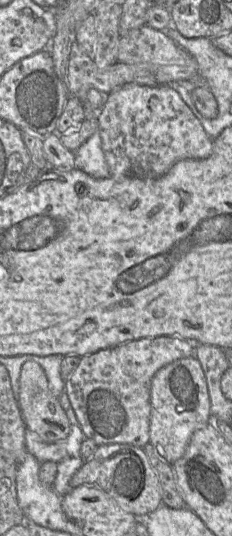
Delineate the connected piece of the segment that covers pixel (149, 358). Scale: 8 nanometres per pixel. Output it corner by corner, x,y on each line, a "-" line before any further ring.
174,336
128,341
80,356
80,362
65,381
65,393
86,438
98,445
129,444
143,448
150,443
151,380
163,366
194,355
195,344

